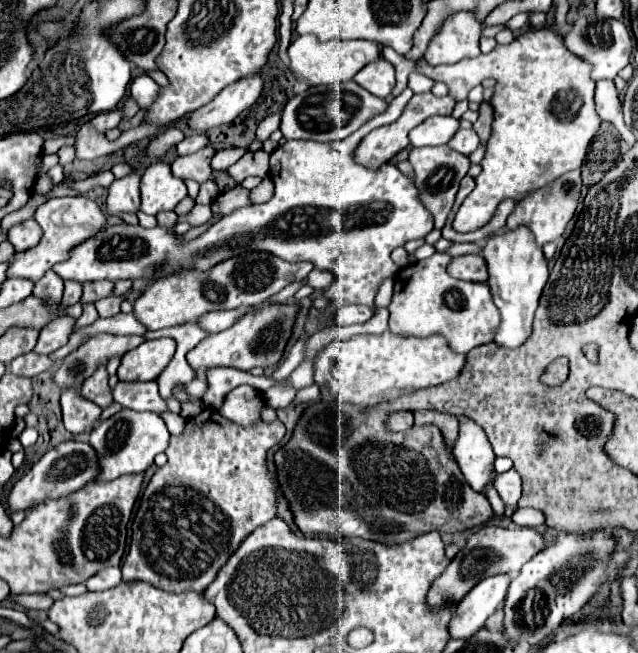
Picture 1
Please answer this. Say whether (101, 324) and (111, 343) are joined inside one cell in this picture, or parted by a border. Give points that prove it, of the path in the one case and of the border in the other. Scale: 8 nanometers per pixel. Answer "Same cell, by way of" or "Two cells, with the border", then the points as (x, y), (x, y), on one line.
Two cells, with the border (61, 361), (70, 352), (76, 350), (89, 335), (97, 333), (145, 335)

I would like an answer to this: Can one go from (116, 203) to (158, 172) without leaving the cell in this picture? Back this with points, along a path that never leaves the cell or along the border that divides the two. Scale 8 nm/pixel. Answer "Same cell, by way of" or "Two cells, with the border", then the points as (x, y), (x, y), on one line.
Two cells, with the border (139, 211), (139, 203), (141, 203), (141, 194), (139, 189), (139, 185), (141, 182), (141, 172)

